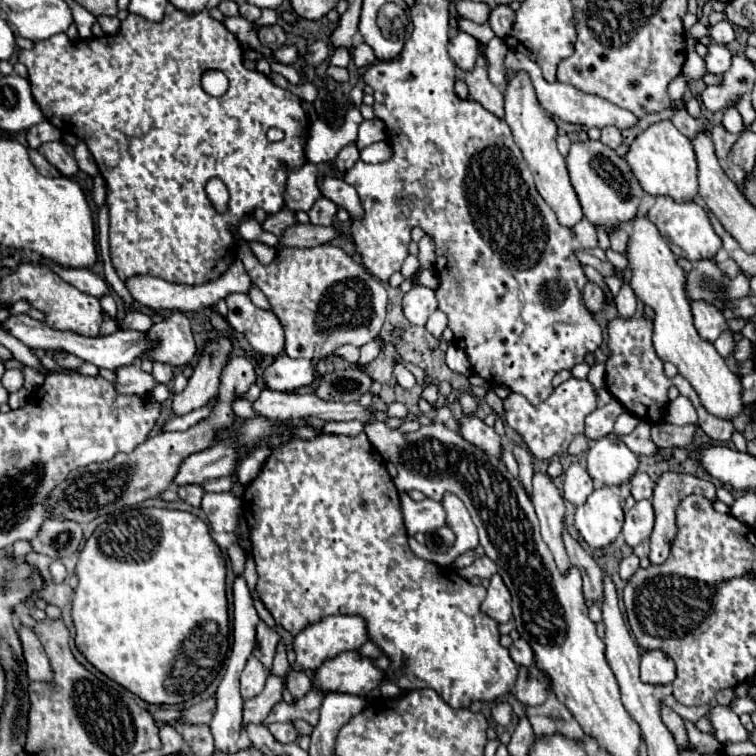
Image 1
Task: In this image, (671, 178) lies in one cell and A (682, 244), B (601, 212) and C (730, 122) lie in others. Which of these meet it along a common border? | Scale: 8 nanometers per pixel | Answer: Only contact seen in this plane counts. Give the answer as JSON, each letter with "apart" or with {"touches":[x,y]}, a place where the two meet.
{"A":{"touches":[674,198]},"B":{"touches":[634,175]},"C":"apart"}

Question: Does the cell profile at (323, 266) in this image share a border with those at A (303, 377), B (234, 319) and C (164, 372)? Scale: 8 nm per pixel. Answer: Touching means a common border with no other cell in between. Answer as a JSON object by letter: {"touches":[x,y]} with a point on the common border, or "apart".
{"A":{"touches":[295,358]},"B":{"touches":[281,326]},"C":"apart"}

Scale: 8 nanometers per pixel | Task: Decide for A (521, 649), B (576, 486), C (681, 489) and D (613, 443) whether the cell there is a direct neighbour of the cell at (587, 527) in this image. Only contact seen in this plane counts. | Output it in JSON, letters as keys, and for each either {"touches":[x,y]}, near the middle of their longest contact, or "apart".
{"A":"apart","B":{"touches":[586,498]},"C":"apart","D":{"touches":[608,485]}}

